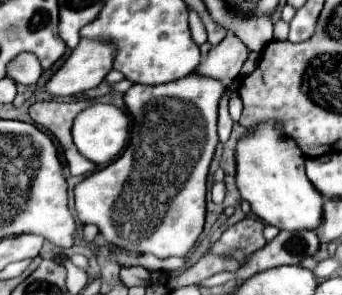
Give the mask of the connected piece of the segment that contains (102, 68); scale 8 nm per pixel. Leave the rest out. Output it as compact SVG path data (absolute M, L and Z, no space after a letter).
M80 39L78 47L68 55L62 67L46 81L44 91L54 97L72 97L94 89L112 69L114 49L98 41Z

